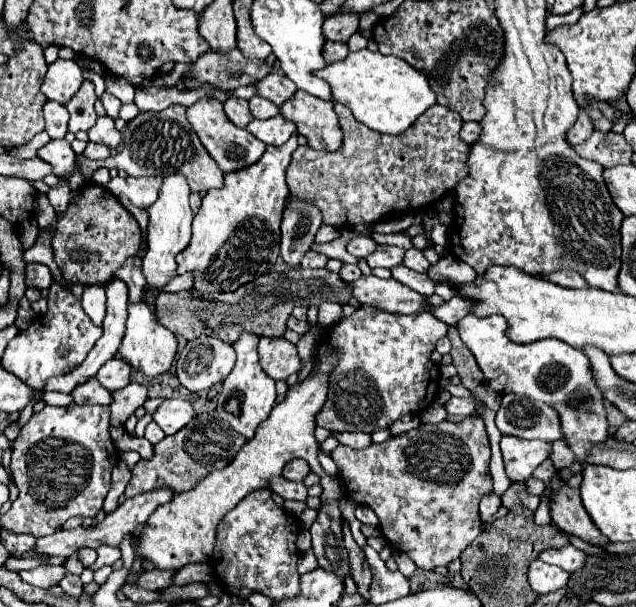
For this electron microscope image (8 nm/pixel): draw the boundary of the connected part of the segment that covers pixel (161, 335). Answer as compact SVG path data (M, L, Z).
M141 298L139 302L135 302L135 304L129 302L129 306L127 306L125 334L123 334L119 350L135 370L141 370L149 378L155 378L163 372L169 372L173 358L175 358L175 350L177 350L177 338L173 332L169 332L165 326L161 326L153 318L153 312L151 312L147 300Z

